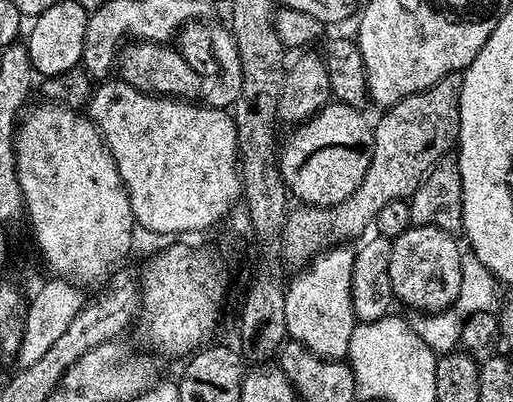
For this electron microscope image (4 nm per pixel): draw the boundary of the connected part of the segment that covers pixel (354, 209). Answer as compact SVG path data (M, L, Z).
M458 71L449 73L437 85L429 89L419 91L416 95L405 97L400 103L386 108L383 115L374 124L375 128L375 148L371 151L371 164L369 173L365 173L365 181L352 193L341 205L336 207L309 207L300 206L300 211L292 210L288 214L287 220L283 223L283 237L281 240L281 254L283 262L288 268L302 268L311 262L320 251L326 251L328 247L339 241L351 241L354 235L362 236L363 230L368 230L369 225L374 224L377 213L381 213L381 208L389 205L389 201L394 199L410 200L412 193L423 184L423 180L435 164L448 154L456 146L459 137L459 98L461 97L461 85L463 76Z

